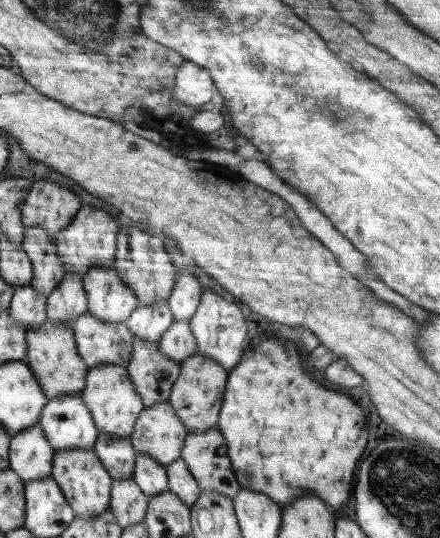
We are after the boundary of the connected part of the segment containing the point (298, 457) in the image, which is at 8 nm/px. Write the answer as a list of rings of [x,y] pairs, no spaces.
[[[259,340],[253,350],[242,356],[243,364],[230,374],[223,394],[218,418],[218,428],[227,444],[227,456],[238,484],[269,496],[279,509],[291,507],[305,494],[319,496],[328,508],[342,515],[353,488],[353,476],[361,454],[367,444],[367,416],[361,406],[351,402],[349,396],[321,388],[311,376],[303,372],[303,360],[297,350],[287,350],[289,342]]]

